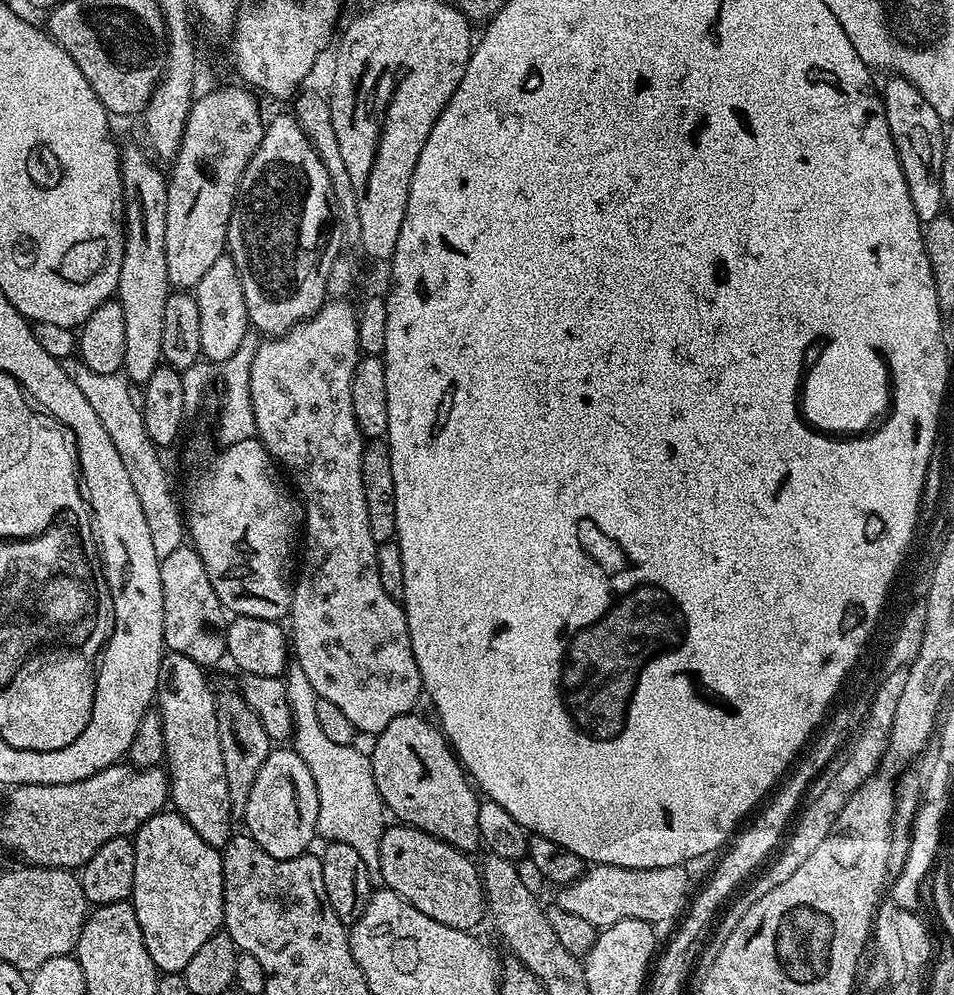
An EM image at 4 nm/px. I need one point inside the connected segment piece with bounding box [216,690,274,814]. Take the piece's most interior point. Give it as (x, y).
(245, 745)

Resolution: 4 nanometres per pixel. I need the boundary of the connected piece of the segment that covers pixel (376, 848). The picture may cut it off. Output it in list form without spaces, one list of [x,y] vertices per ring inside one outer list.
[[[289,663],[283,677],[286,698],[292,711],[292,751],[306,762],[318,790],[318,822],[316,831],[328,842],[346,842],[366,862],[366,870],[373,882],[380,880],[380,843],[386,827],[384,800],[374,782],[374,770],[367,751],[359,752],[352,744],[330,742],[318,722],[318,699],[314,686],[302,666]]]

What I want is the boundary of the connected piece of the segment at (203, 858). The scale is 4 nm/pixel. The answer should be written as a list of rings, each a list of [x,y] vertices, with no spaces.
[[[174,810],[154,814],[134,834],[134,890],[130,903],[138,914],[142,938],[150,958],[161,973],[183,973],[186,962],[214,933],[221,931],[224,922],[224,857],[221,849],[198,838],[198,830]]]

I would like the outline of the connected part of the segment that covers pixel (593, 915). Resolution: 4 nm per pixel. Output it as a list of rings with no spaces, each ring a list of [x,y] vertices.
[[[593,864],[576,881],[556,892],[558,894],[554,904],[555,907],[566,910],[566,914],[586,918],[586,922],[593,924],[597,930],[609,928],[614,926],[614,922],[623,920],[641,920],[660,926],[663,920],[675,921],[685,911],[690,900],[688,870],[684,866],[638,870],[609,864]]]

